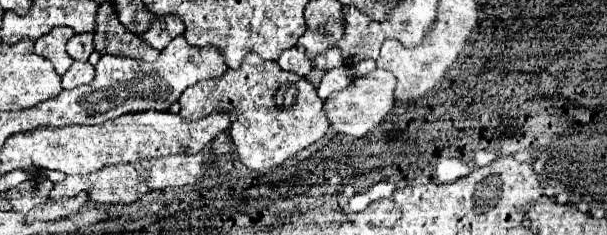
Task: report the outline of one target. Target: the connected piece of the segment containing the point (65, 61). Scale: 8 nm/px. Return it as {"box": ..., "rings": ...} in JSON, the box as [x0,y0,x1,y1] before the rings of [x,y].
{"box":[34,27,74,75],"rings":[[[54,27],[48,35],[44,35],[36,41],[34,51],[38,55],[46,57],[48,61],[52,61],[58,75],[64,75],[64,71],[68,71],[68,67],[74,63],[74,61],[70,61],[70,55],[66,55],[66,49],[64,49],[72,35],[74,35],[74,31],[70,27]]]}

